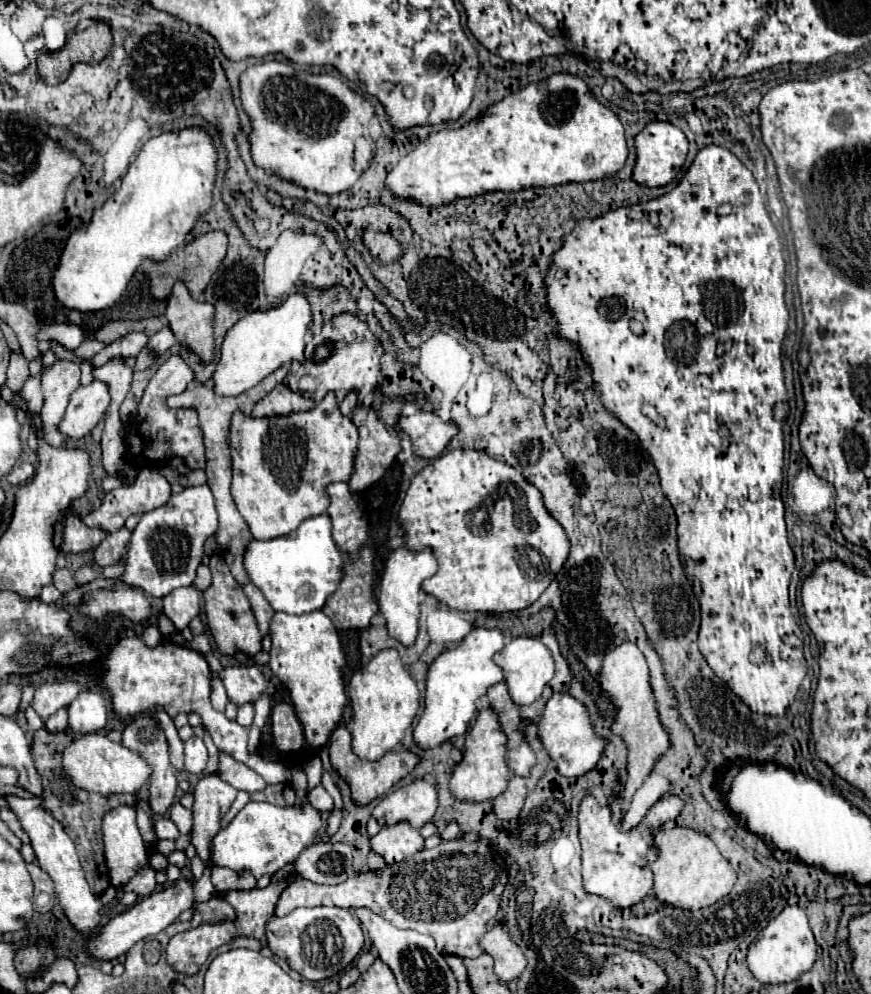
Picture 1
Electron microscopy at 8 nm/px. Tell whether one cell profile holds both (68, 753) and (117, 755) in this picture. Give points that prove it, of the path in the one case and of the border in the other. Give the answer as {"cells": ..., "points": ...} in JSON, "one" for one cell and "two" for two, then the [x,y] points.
{"cells":"one","points":[[114,747]]}

